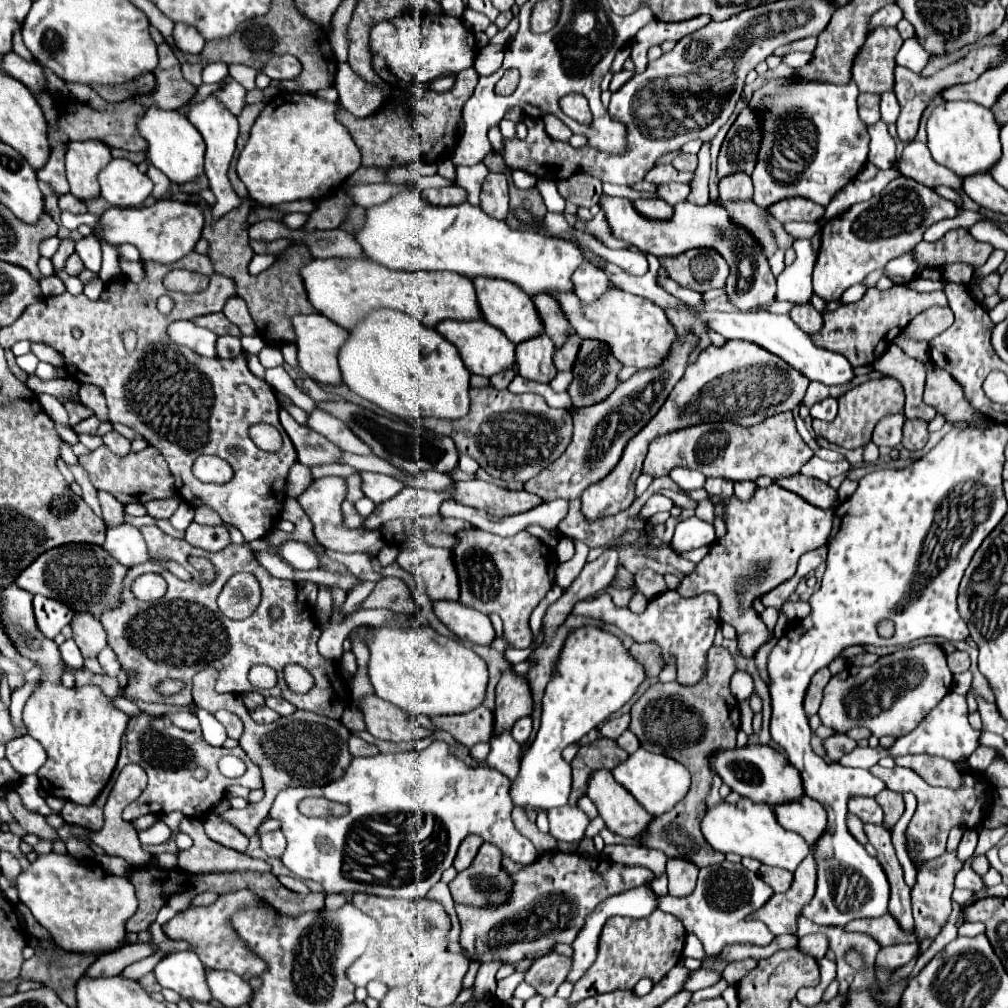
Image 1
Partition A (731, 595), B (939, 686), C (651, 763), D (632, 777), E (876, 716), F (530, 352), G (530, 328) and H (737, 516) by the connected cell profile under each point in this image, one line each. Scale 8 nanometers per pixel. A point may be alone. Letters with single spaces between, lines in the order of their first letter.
A H
B E
C D
F
G

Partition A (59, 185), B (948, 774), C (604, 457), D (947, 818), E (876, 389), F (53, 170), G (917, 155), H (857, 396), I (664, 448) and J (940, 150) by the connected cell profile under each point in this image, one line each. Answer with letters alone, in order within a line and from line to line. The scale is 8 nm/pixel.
A F
B
C
D
E H
G
I
J

